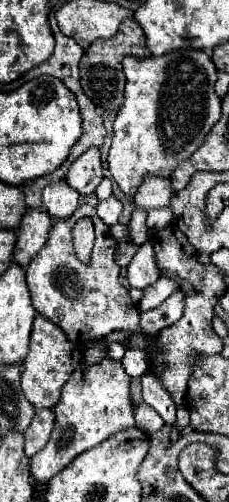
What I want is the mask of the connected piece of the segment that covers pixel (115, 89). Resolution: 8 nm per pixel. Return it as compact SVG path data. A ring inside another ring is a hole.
M133 18L125 20L121 24L121 30L113 38L93 42L81 58L81 66L79 66L81 88L97 108L103 108L103 110L119 110L121 108L121 104L125 100L125 74L121 68L121 60L125 56L135 56L135 58L149 56L149 48L145 46L145 34Z

